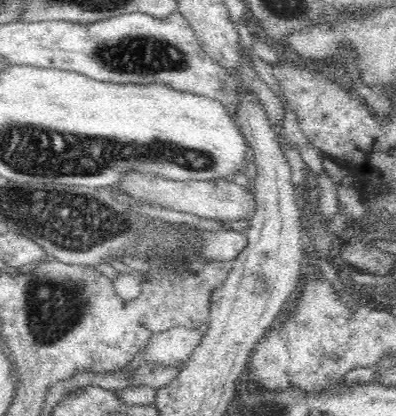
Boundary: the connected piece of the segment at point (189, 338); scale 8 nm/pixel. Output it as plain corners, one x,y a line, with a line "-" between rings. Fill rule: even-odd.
182,326
154,333
141,356
146,363
178,366
190,358
201,337
198,328

